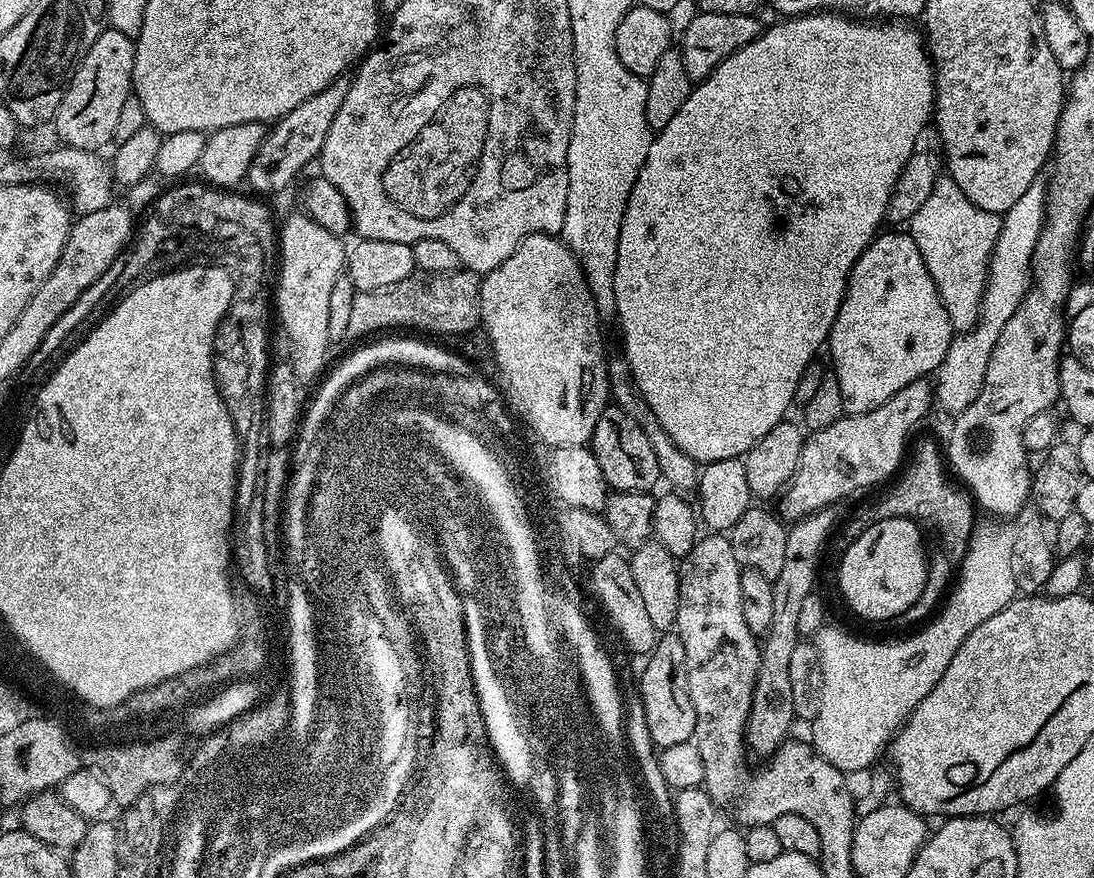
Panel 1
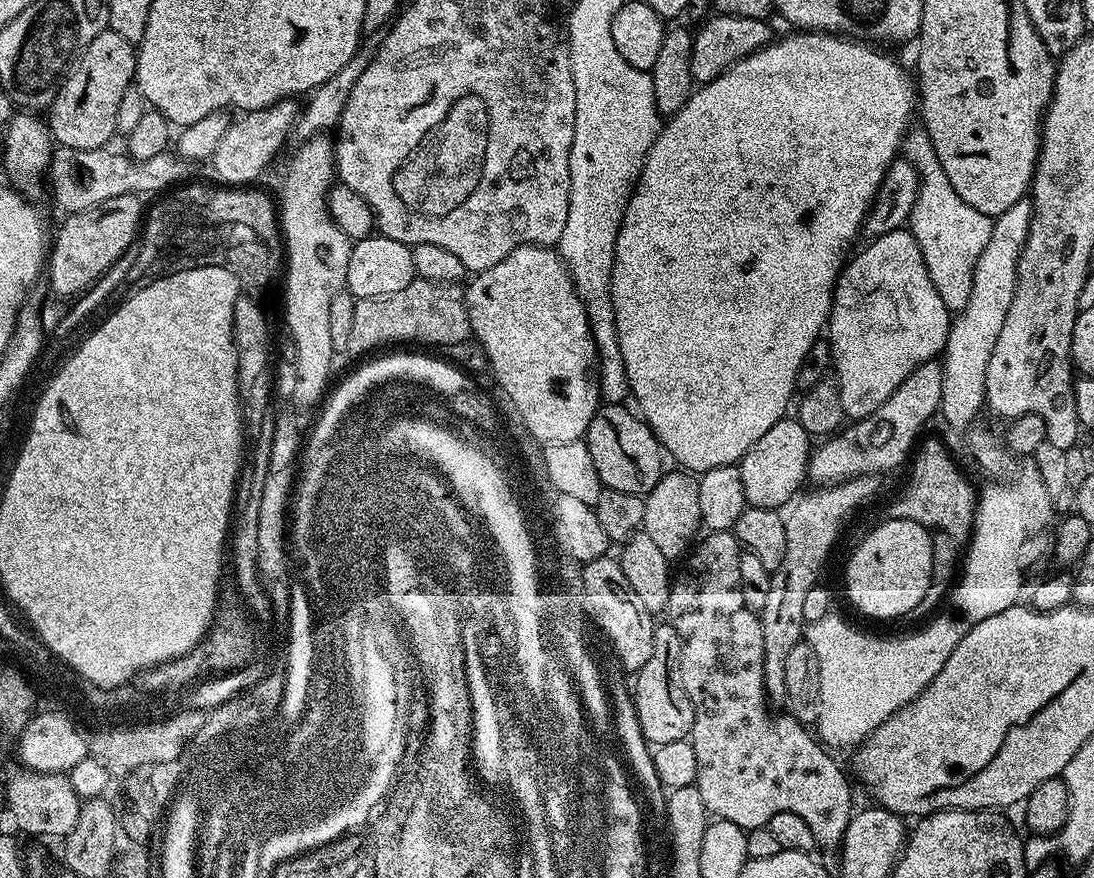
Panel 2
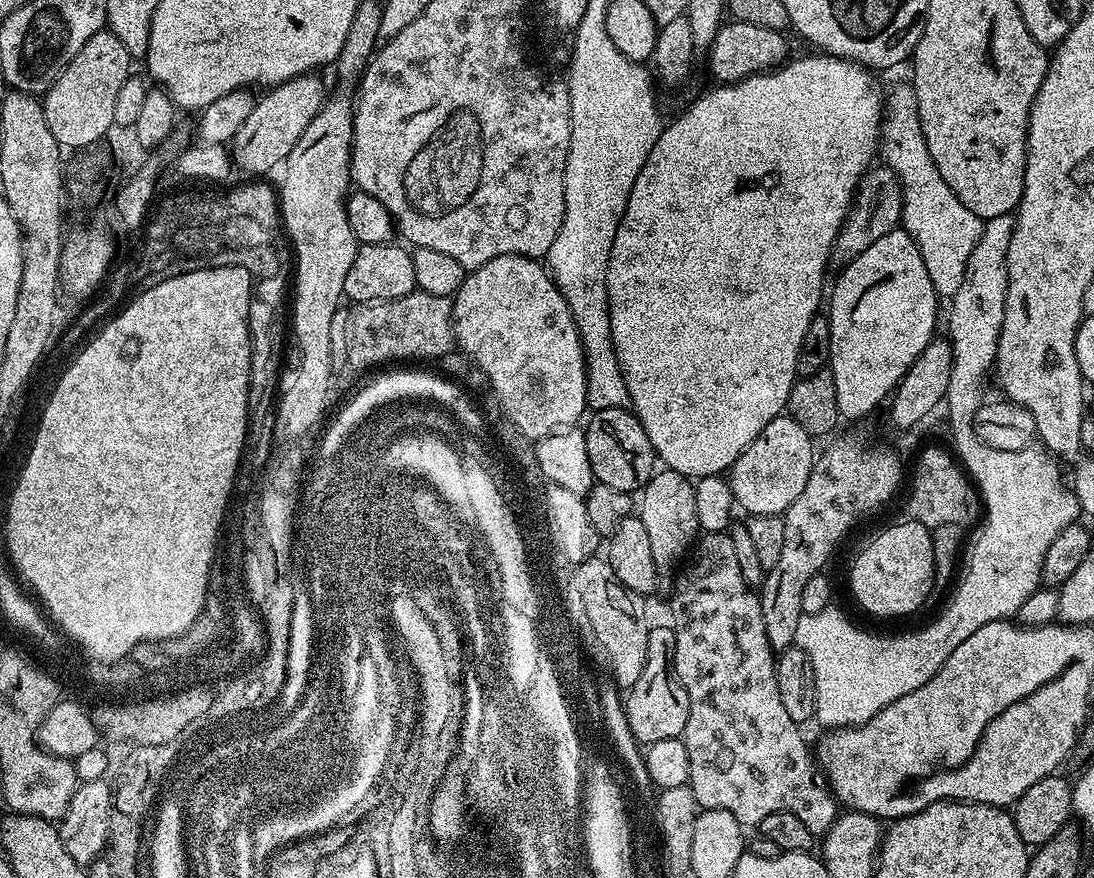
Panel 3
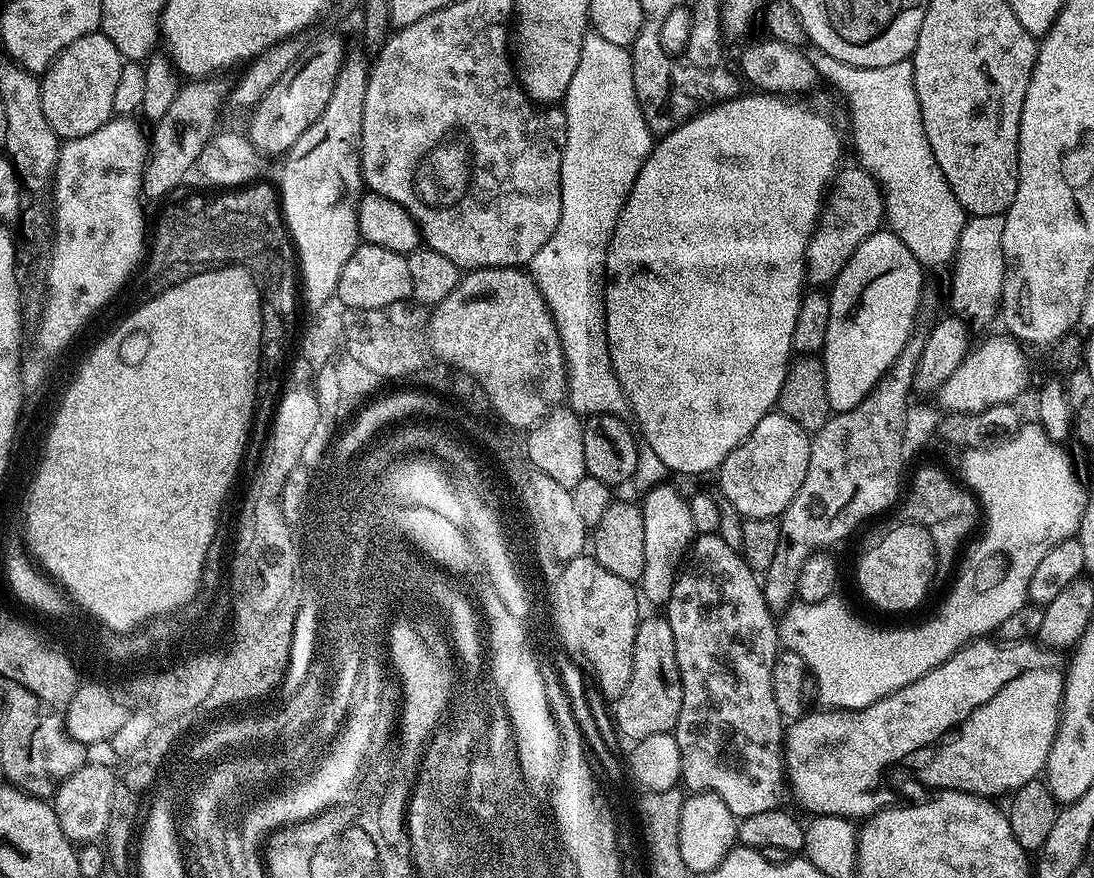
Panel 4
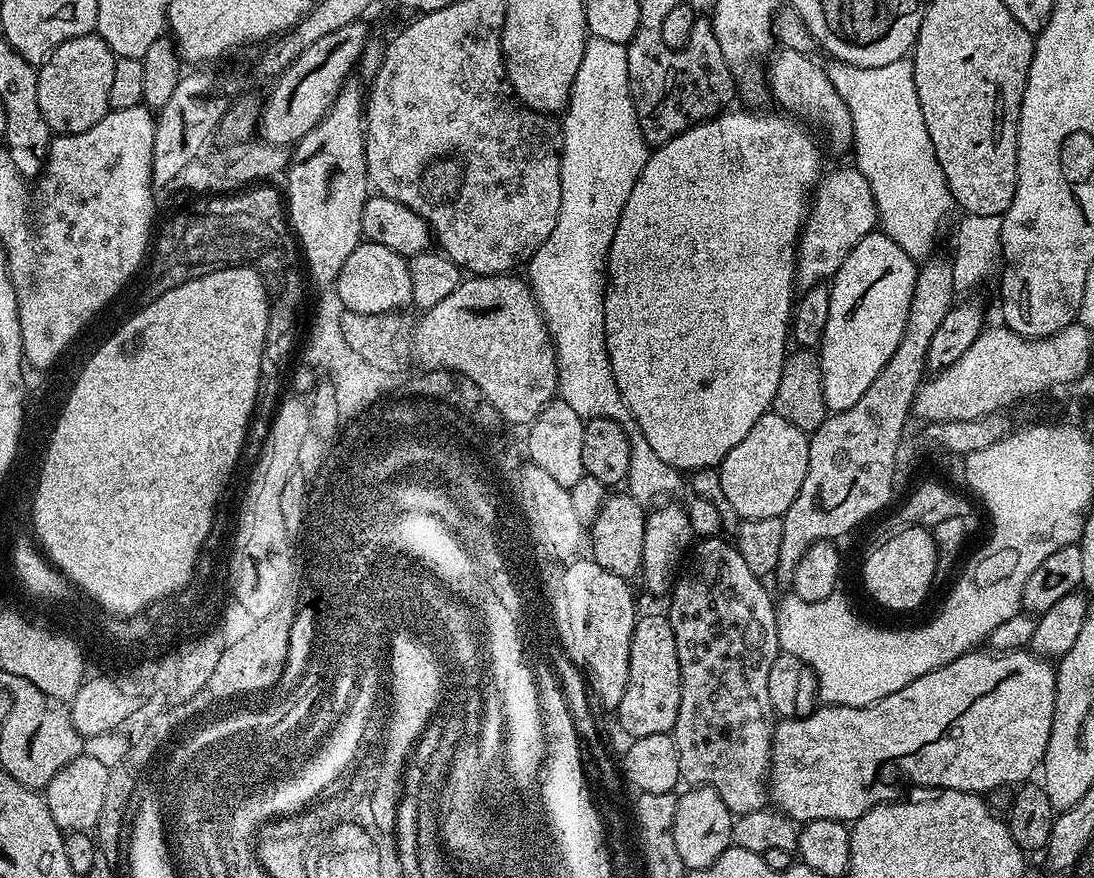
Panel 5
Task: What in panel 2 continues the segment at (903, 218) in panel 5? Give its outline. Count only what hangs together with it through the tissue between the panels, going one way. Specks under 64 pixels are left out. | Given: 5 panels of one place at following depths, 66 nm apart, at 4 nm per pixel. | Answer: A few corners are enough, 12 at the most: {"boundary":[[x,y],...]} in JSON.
{"boundary":[[923,127],[907,227],[949,313],[963,313],[993,217],[958,198]]}

